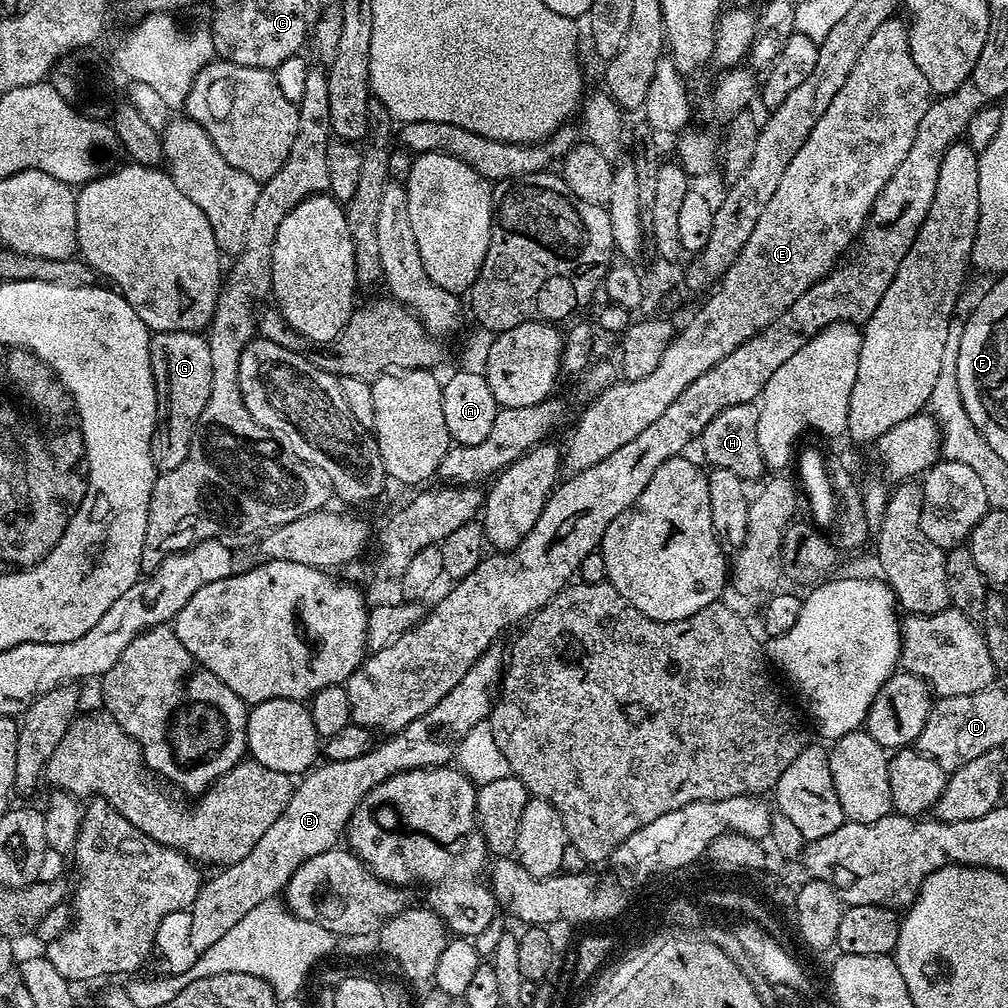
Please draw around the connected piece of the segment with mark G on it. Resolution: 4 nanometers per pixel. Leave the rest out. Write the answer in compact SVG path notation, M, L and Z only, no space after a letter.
M152 332L150 336L150 366L156 383L156 433L150 438L150 454L160 472L182 466L188 457L188 447L196 423L206 410L210 398L210 346L207 335L200 332Z

